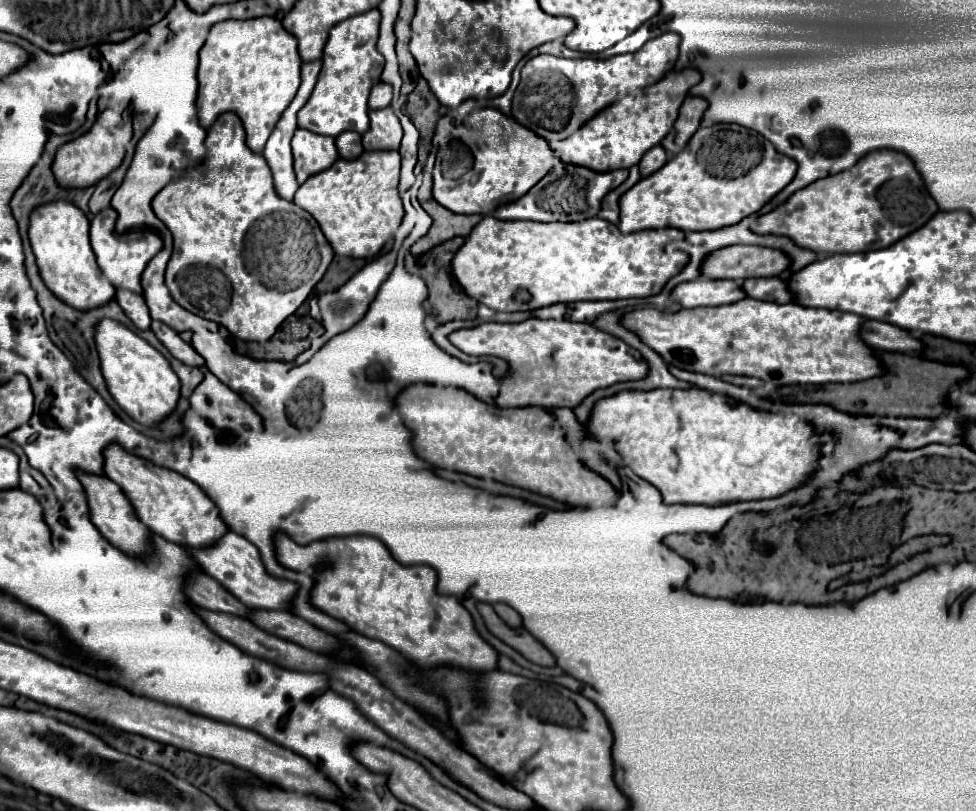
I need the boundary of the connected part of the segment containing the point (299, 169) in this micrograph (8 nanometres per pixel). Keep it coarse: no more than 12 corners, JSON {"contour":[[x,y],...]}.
{"contour":[[299,128],[293,136],[297,182],[339,158],[331,136]]}

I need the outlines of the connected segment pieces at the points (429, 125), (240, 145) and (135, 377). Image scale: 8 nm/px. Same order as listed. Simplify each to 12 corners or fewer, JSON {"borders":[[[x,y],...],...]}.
{"borders":[[[425,80],[407,96],[405,112],[421,132],[419,160],[425,162],[445,106]],[[235,112],[205,160],[151,202],[175,240],[165,284],[185,310],[267,342],[323,278],[263,288],[251,224],[307,212],[277,196]],[[115,320],[95,342],[111,396],[159,426],[181,382],[149,342]]]}

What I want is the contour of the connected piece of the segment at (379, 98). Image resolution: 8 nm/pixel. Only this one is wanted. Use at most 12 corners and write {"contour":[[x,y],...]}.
{"contour":[[377,82],[369,94],[371,110],[387,108],[391,84]]}

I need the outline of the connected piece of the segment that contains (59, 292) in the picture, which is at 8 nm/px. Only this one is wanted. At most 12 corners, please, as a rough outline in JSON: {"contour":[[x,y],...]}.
{"contour":[[69,202],[39,206],[29,238],[43,282],[87,312],[113,300]]}

